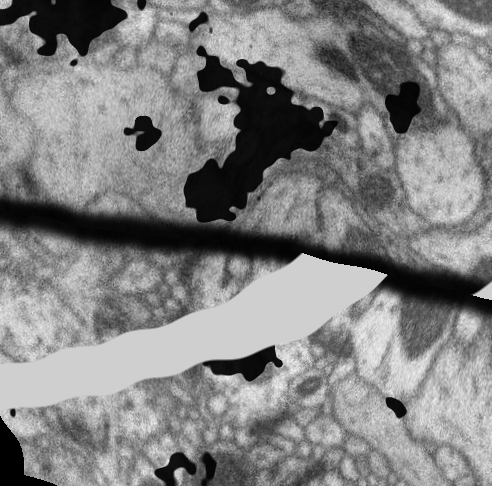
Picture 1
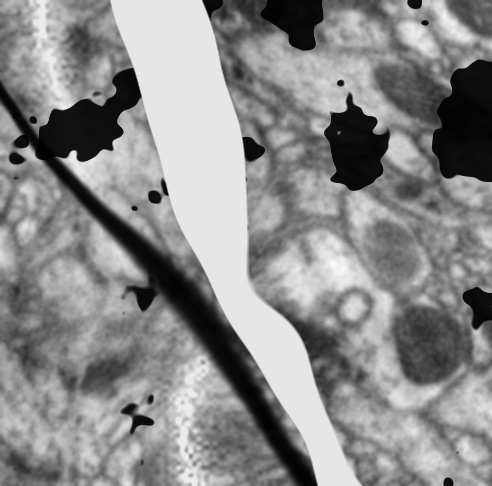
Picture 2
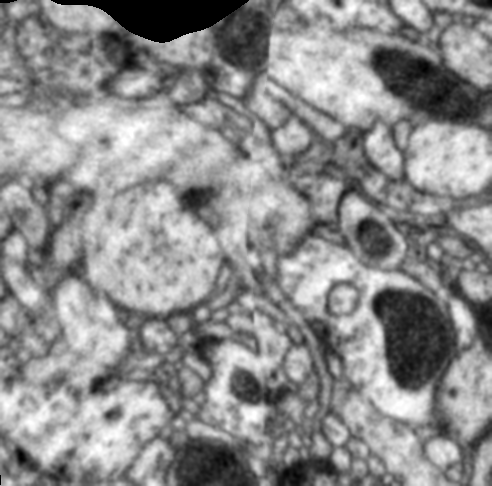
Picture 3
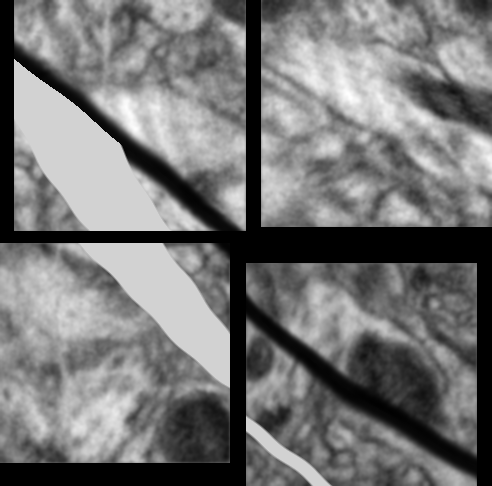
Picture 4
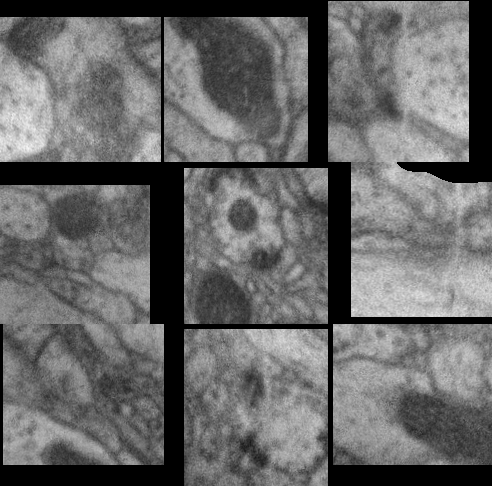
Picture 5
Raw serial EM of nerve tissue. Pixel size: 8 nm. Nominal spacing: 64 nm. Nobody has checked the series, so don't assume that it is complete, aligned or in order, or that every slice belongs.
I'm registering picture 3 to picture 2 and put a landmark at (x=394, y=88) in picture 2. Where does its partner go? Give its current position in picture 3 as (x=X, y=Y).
(x=380, y=63)

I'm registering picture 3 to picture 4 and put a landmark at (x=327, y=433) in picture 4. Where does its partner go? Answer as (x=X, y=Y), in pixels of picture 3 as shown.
(x=326, y=424)

